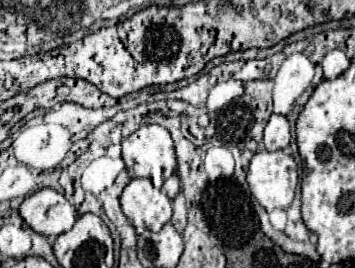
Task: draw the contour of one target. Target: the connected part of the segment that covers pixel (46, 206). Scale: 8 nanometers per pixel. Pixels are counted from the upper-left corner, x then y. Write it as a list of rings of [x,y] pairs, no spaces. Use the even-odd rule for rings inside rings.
[[[43,188],[37,190],[35,194],[27,196],[21,204],[21,218],[37,232],[43,236],[59,236],[67,230],[77,220],[77,210],[67,202],[67,198],[53,190],[53,188]]]

